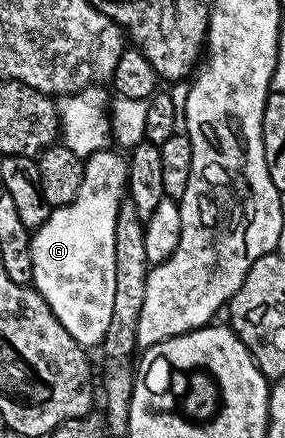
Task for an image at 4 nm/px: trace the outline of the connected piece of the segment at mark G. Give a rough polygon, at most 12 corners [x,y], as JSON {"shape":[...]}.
{"shape":[[85,159],[84,184],[33,231],[32,286],[83,348],[116,293],[129,161]]}

